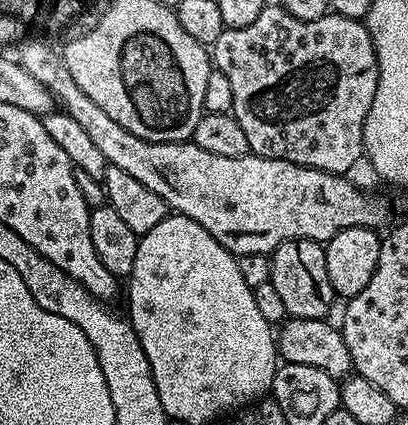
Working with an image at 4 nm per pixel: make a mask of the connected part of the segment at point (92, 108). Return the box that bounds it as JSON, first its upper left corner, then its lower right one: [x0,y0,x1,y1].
[19,38,389,257]

